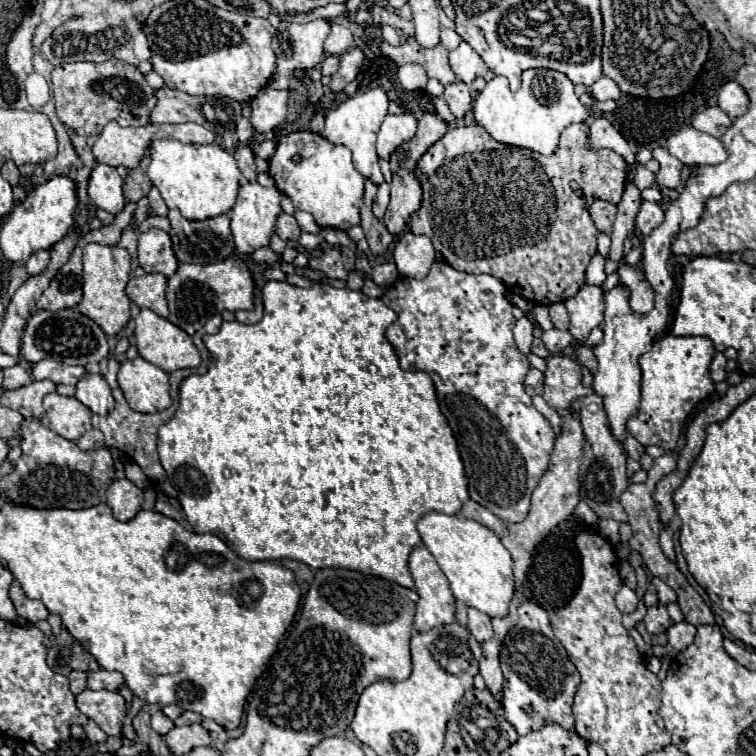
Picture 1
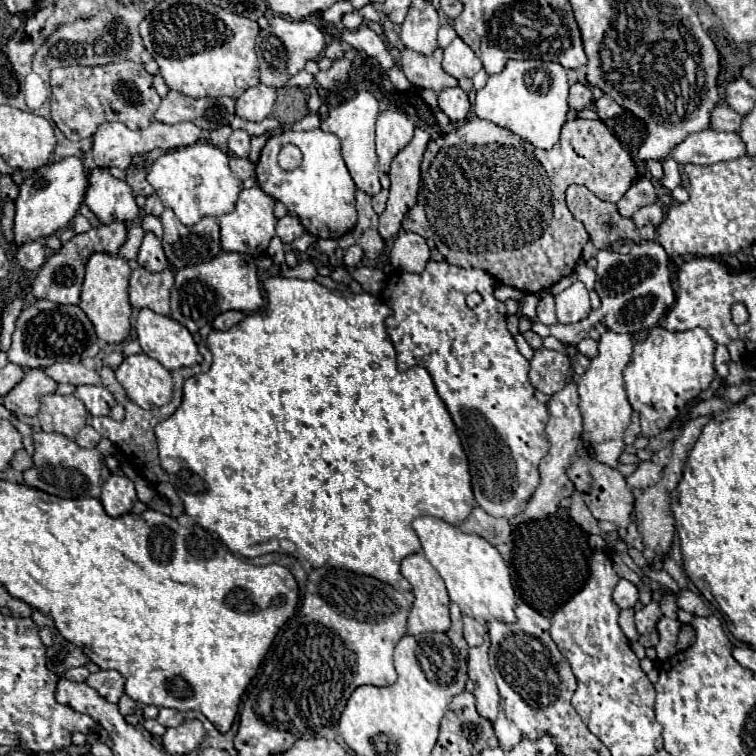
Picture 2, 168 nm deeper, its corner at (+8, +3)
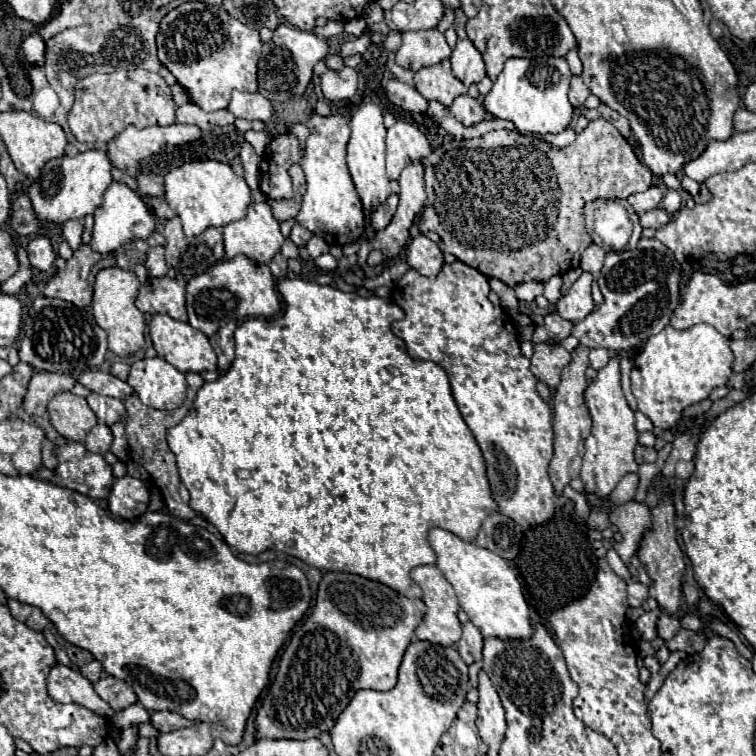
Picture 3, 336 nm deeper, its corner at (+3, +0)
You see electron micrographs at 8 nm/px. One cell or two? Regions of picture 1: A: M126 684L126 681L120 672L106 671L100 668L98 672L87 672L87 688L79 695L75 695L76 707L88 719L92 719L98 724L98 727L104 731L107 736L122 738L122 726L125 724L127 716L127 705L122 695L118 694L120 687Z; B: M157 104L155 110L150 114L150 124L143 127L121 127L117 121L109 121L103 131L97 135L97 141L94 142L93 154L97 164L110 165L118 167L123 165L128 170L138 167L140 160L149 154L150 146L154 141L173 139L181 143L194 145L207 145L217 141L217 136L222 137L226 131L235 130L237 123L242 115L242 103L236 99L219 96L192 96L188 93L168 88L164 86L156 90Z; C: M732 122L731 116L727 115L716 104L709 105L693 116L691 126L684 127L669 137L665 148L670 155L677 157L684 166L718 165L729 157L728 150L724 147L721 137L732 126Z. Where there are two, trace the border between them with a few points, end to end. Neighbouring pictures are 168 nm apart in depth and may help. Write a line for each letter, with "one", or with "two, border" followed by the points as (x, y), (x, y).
A: two, border (87, 688), (95, 690), (107, 689), (116, 692)
B: two, border (150, 124), (191, 121), (202, 124), (217, 135)
C: two, border (691, 126), (697, 130), (707, 132), (711, 136), (720, 138)

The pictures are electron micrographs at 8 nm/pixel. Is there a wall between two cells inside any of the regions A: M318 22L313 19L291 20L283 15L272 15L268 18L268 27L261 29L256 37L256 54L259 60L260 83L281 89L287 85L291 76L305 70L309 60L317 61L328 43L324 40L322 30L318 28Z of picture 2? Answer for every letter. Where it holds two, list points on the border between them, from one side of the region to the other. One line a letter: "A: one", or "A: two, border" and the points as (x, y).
A: one

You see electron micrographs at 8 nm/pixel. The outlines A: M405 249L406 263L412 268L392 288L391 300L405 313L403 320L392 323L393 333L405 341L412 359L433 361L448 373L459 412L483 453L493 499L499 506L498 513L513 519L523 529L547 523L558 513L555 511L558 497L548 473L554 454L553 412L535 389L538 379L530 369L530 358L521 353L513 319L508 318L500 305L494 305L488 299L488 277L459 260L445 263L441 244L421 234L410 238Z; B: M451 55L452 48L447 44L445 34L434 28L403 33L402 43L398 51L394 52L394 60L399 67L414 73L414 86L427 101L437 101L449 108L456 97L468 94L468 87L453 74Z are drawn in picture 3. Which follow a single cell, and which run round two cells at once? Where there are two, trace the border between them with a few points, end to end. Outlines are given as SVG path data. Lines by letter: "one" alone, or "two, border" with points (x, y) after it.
A: two, border (445, 263), (434, 276), (424, 276), (411, 268)
B: two, border (449, 59), (445, 58), (436, 64), (425, 66), (414, 74)

